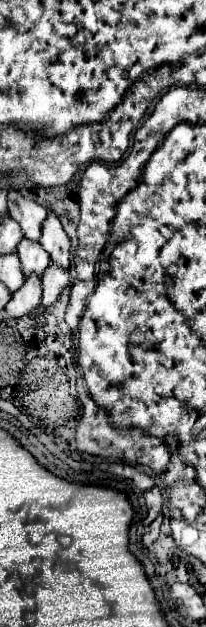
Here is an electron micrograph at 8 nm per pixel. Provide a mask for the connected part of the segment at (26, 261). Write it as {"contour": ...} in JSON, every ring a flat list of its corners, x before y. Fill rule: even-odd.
{"contour":[[23,239,17,247,17,255,21,259,21,269,23,269,25,277,29,277,31,273,35,273,37,277,43,277,43,269,47,269,49,255,45,253,45,249,39,243]]}

